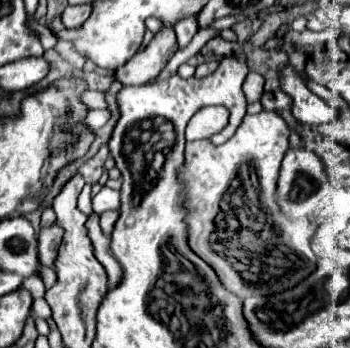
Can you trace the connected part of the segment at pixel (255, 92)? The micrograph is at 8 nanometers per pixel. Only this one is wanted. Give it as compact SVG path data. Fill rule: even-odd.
M252 72L246 82L244 82L244 92L246 92L246 98L248 102L254 102L254 100L260 100L262 92L264 92L264 76L258 74L258 72Z

